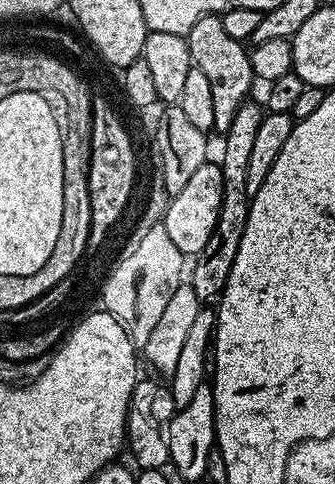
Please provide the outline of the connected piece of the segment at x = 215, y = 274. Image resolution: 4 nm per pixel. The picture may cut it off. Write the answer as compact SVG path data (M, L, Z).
M252 103L242 105L235 119L231 121L231 127L223 135L225 154L219 157L223 171L223 203L219 211L219 219L215 223L215 231L211 231L211 239L207 239L207 247L203 247L203 251L196 254L194 261L197 262L193 265L193 278L191 278L195 295L199 295L202 303L209 303L212 297L213 300L220 298L225 290L225 284L231 275L231 267L235 263L235 254L239 251L239 239L243 239L243 231L247 227L251 200L251 194L247 191L247 162L263 116L262 106L257 105Z

